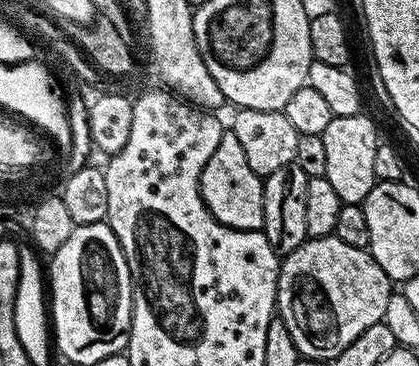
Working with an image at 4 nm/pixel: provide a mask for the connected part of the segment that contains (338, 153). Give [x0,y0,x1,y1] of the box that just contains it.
[322,112,380,205]

